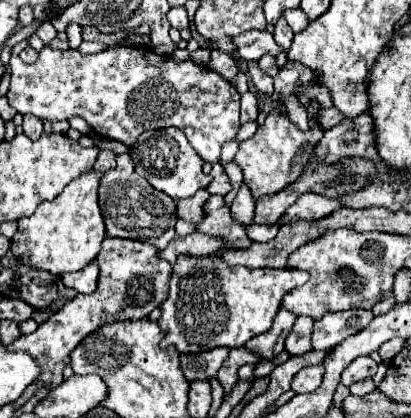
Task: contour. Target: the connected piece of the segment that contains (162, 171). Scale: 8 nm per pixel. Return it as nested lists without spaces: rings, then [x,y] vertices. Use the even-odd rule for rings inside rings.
[[[164,128],[164,134],[160,130],[156,132],[142,132],[138,142],[130,148],[130,156],[134,160],[136,172],[148,172],[148,182],[168,194],[172,200],[190,198],[200,188],[206,188],[210,184],[210,176],[202,172],[202,158],[196,154],[196,150],[188,144],[184,132],[180,128]]]

